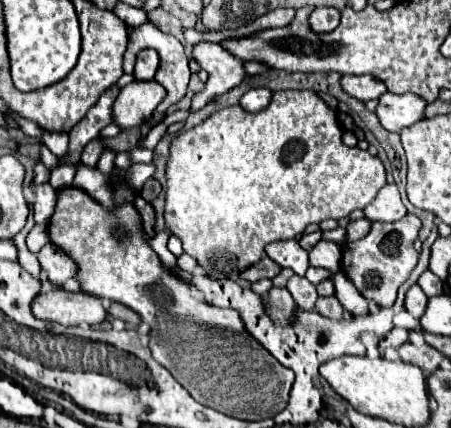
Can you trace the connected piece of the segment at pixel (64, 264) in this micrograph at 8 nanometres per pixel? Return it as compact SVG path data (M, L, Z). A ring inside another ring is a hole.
M48 242L48 246L38 252L38 260L48 278L48 285L41 288L43 292L62 288L66 280L76 276L76 262L72 262L72 258L68 258L68 254L62 250L56 250L52 242Z

